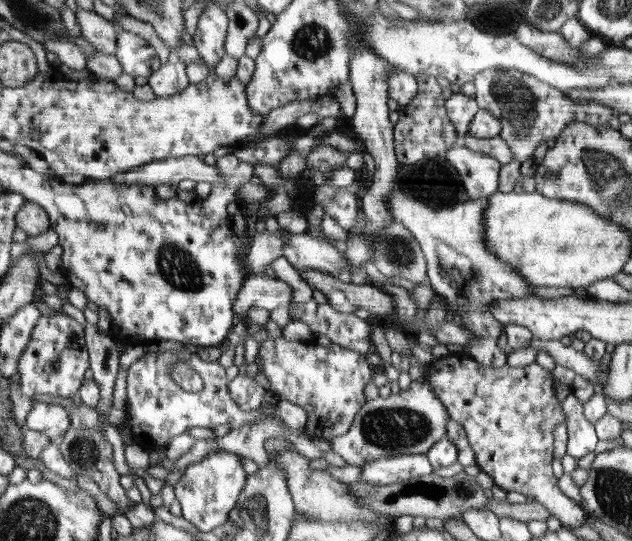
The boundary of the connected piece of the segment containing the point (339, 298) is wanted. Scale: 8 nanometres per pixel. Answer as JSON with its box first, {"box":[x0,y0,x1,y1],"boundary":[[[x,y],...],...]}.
{"box":[299,267,395,316],"boundary":[[[304,267],[299,270],[300,276],[304,282],[308,282],[308,286],[320,290],[327,298],[327,303],[336,309],[336,312],[354,313],[359,308],[365,308],[372,314],[380,314],[382,316],[388,315],[388,313],[395,313],[394,300],[388,292],[384,292],[382,288],[378,288],[370,283],[357,285],[354,283],[346,283],[340,281],[338,276],[328,274],[324,271],[312,269],[310,267]]]}

